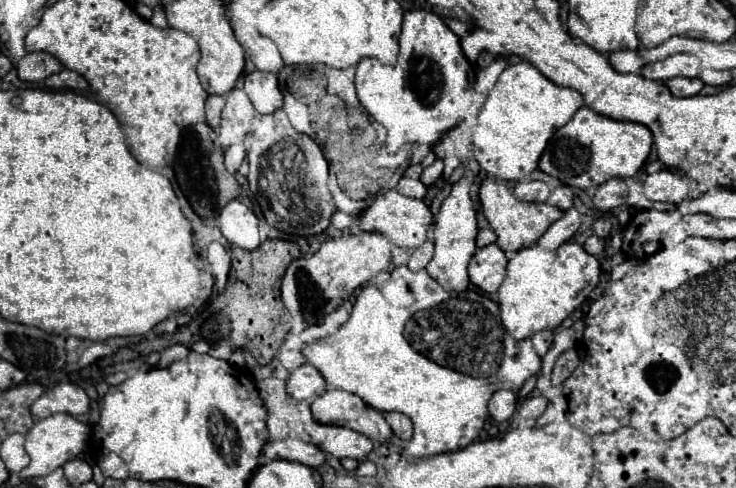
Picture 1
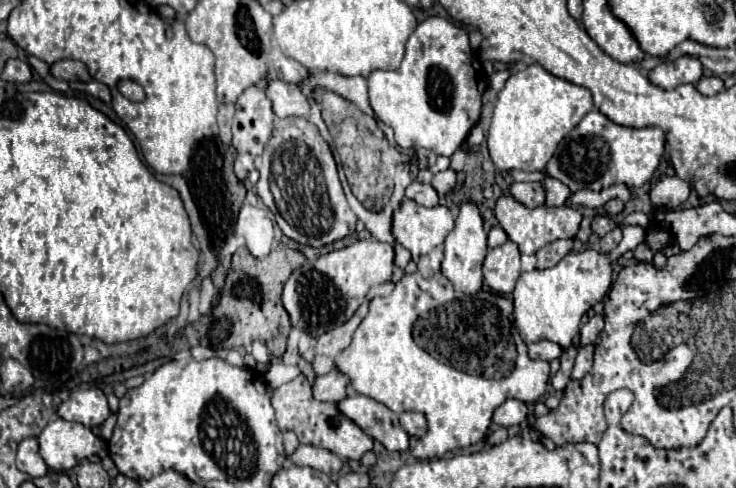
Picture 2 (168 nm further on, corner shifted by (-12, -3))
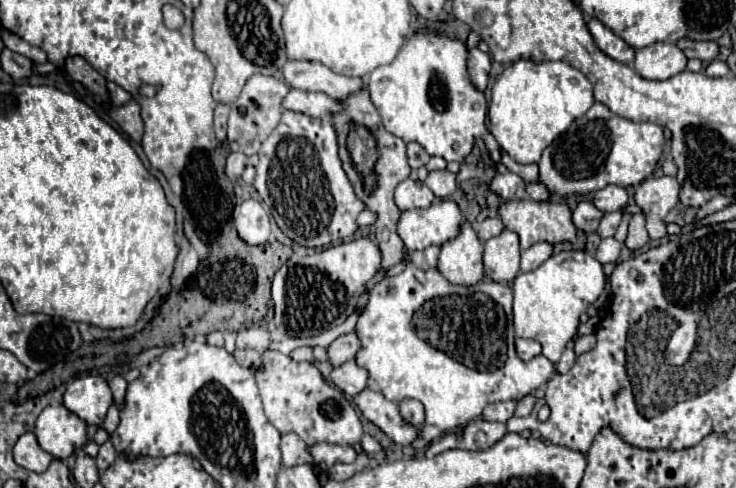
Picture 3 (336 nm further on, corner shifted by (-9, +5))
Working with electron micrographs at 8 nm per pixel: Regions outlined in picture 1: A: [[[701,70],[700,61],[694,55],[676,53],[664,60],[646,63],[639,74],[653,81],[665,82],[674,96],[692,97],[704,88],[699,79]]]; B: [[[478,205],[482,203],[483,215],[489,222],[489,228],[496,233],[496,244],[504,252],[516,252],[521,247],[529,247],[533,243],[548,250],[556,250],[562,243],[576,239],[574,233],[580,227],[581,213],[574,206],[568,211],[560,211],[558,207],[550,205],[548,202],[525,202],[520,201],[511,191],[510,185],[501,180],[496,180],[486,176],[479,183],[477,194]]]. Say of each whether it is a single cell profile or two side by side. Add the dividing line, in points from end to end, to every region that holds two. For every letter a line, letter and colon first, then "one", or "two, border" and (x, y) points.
A: two, border (698, 78), (679, 75), (665, 82)
B: two, border (563, 212), (542, 233), (537, 242)

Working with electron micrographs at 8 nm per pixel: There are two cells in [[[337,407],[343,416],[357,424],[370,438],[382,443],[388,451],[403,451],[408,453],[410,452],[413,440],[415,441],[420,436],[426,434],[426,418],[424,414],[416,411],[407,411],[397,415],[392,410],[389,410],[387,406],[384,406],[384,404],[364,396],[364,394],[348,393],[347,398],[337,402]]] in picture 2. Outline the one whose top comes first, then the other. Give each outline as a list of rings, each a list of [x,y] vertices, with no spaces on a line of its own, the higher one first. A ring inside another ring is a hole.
[[[352,392],[337,402],[337,407],[343,416],[357,424],[370,438],[382,443],[386,450],[410,452],[412,438],[400,426],[399,415],[384,404],[364,394]]]
[[[407,411],[399,414],[399,424],[414,441],[426,434],[426,418],[420,412]]]

